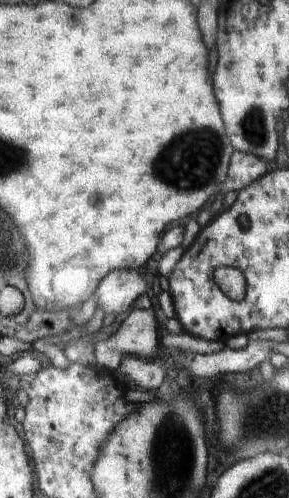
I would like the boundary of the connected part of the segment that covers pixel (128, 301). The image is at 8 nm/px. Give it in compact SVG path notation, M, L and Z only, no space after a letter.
M141 268L113 271L96 291L99 308L106 314L123 314L134 306L135 300L146 293L147 277Z

